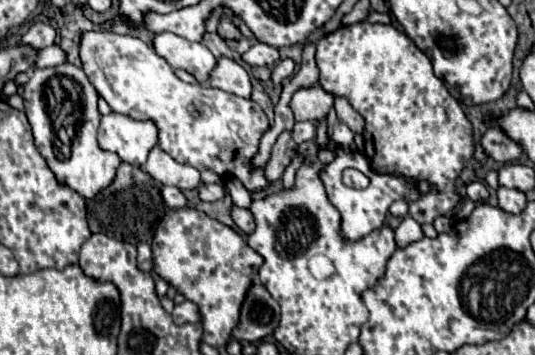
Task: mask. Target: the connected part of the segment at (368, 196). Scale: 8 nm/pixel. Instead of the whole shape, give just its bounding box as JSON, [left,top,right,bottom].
[320,145,422,243]

